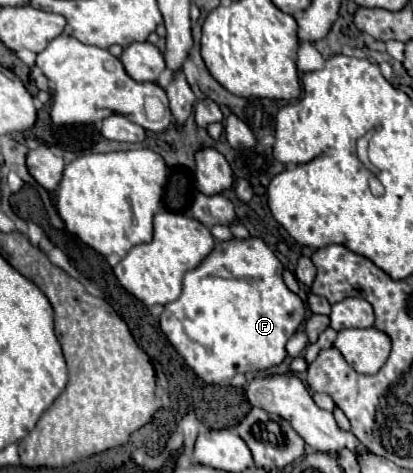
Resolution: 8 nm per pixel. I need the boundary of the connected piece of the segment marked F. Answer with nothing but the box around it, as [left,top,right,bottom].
[159,239,305,385]

